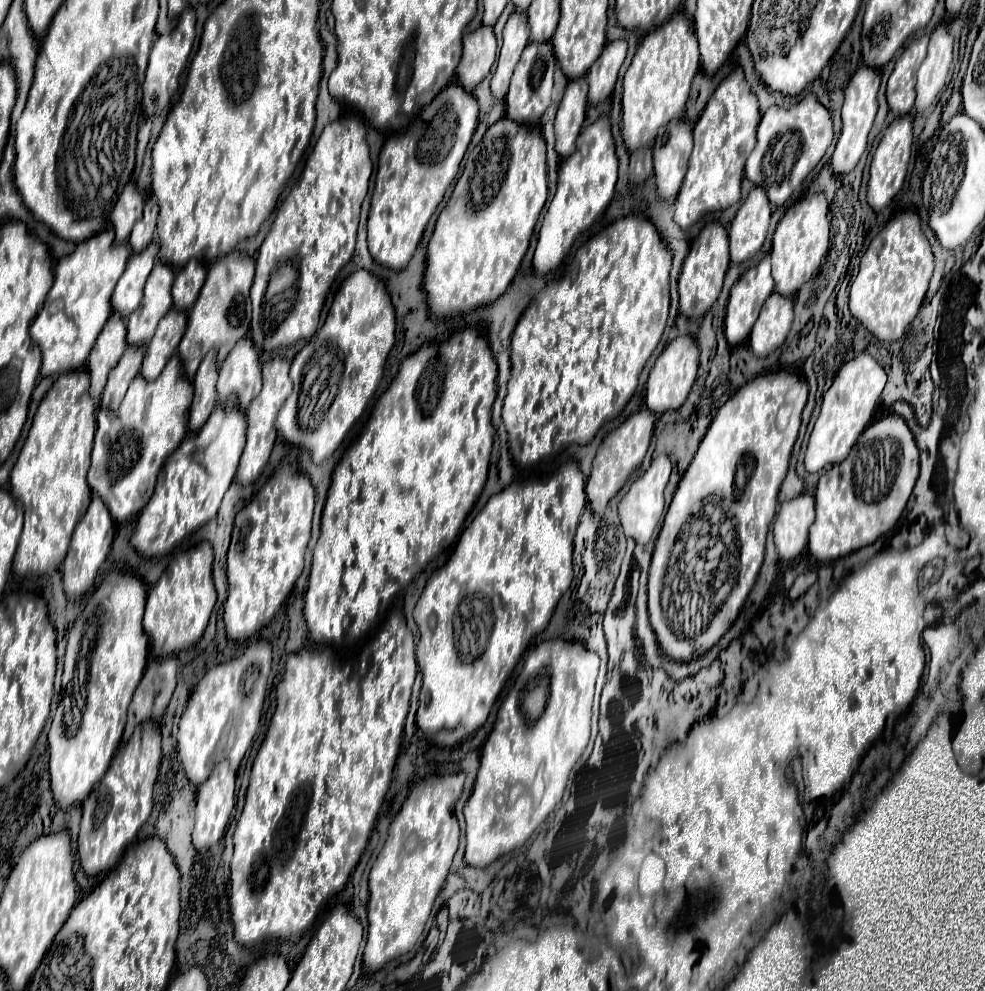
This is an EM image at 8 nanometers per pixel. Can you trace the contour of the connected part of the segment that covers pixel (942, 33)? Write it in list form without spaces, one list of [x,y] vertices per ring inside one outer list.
[[[943,19],[941,25],[933,31],[927,57],[923,65],[917,71],[917,99],[915,99],[915,111],[923,113],[927,111],[939,91],[945,85],[949,65],[953,59],[953,35],[949,29],[949,21]]]

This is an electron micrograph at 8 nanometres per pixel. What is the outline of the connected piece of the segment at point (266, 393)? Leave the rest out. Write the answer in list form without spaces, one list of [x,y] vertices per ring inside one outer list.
[[[281,355],[269,359],[267,363],[263,363],[263,387],[261,387],[261,393],[251,401],[251,405],[247,407],[247,445],[245,445],[245,451],[241,455],[241,463],[239,463],[239,469],[237,469],[237,481],[241,485],[249,485],[253,483],[259,473],[263,471],[269,455],[271,455],[271,449],[273,449],[273,443],[275,443],[275,437],[277,437],[277,431],[275,431],[275,419],[277,419],[277,413],[283,405],[283,401],[291,395],[291,389],[293,389],[293,383],[291,383],[291,377],[289,377],[289,361]]]

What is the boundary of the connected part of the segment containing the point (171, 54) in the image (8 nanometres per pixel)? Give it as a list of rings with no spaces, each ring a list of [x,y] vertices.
[[[185,9],[183,17],[179,17],[177,27],[167,35],[159,35],[157,41],[153,43],[153,49],[151,49],[151,55],[149,55],[147,77],[145,77],[145,83],[143,83],[143,111],[147,115],[155,117],[163,109],[169,107],[171,95],[177,91],[177,79],[187,65],[193,41],[195,41],[195,11]]]

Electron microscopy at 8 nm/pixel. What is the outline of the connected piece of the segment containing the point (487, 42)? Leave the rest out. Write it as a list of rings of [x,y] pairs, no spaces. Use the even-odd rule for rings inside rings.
[[[481,25],[463,37],[463,57],[457,67],[459,83],[473,91],[489,73],[497,51],[497,39],[491,27]]]

